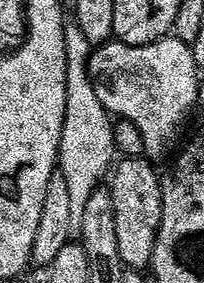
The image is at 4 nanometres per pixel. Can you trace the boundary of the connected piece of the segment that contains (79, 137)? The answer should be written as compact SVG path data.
M78 26L72 28L72 40L66 42L66 114L62 118L62 134L58 149L58 171L66 178L66 191L70 197L70 226L76 230L82 219L82 209L90 194L101 187L100 179L113 167L113 117L98 100L88 73L88 57L94 45L82 34Z

